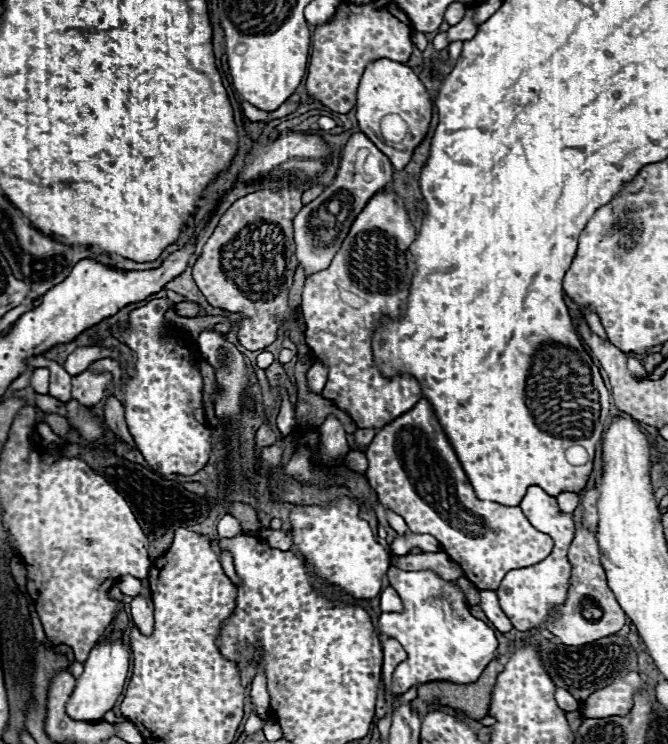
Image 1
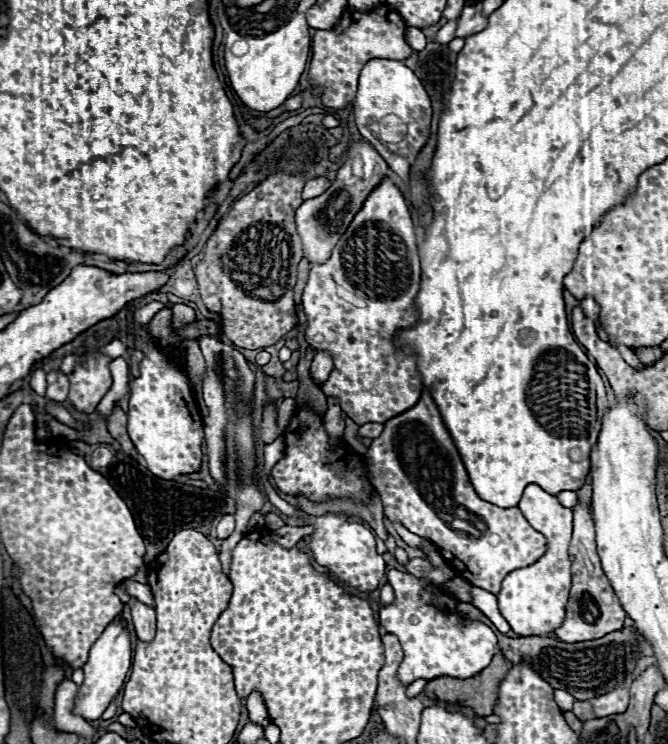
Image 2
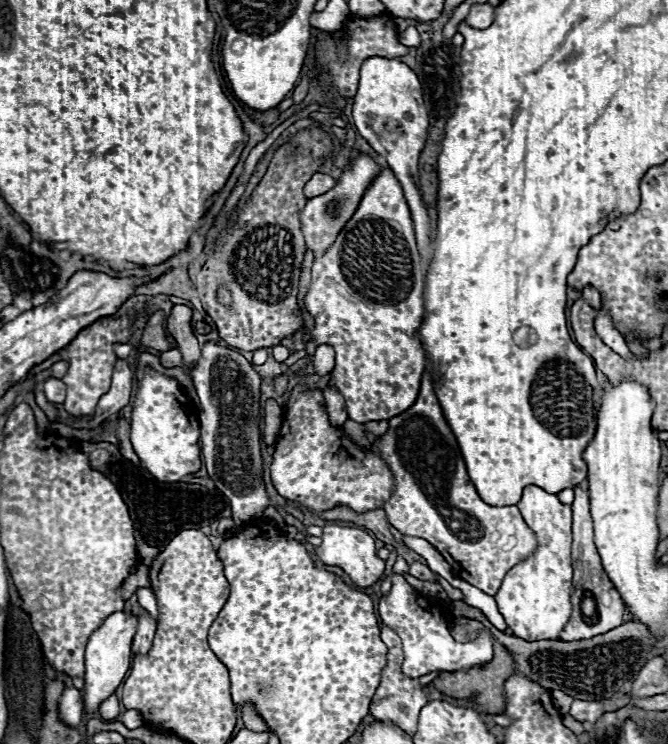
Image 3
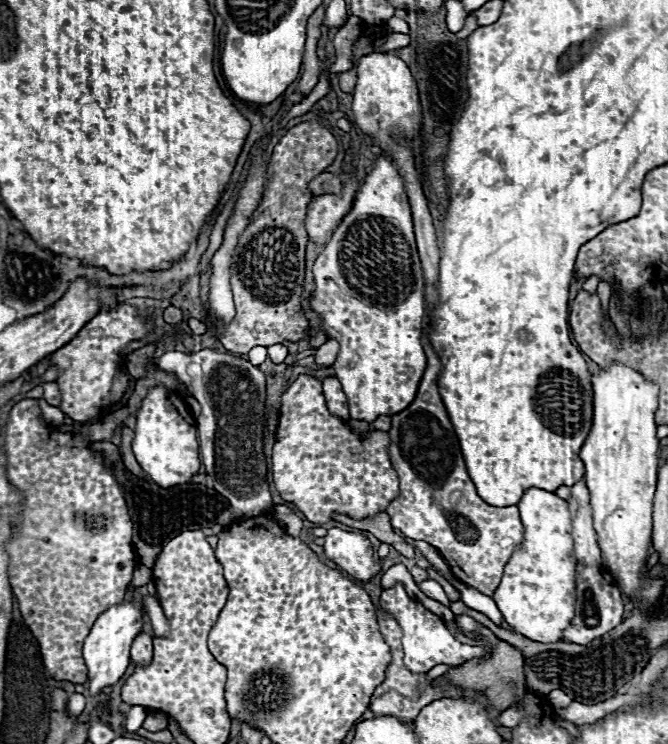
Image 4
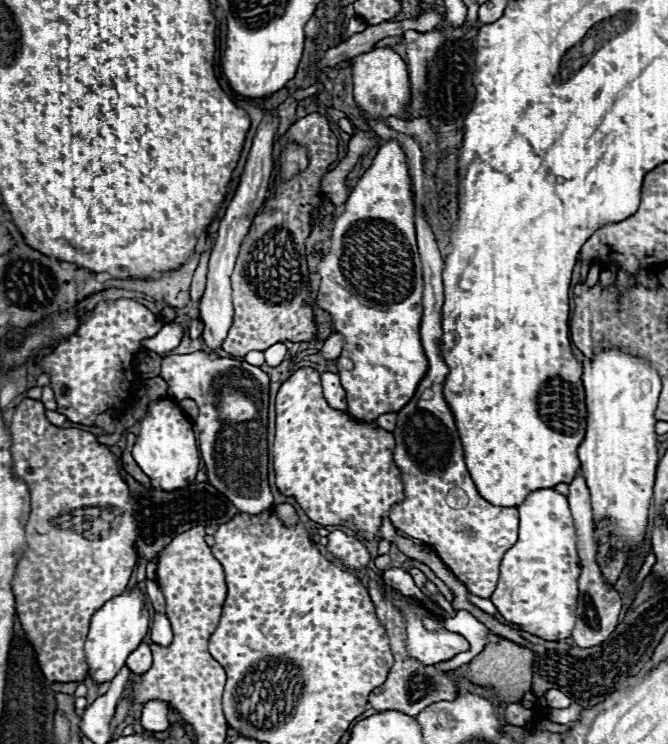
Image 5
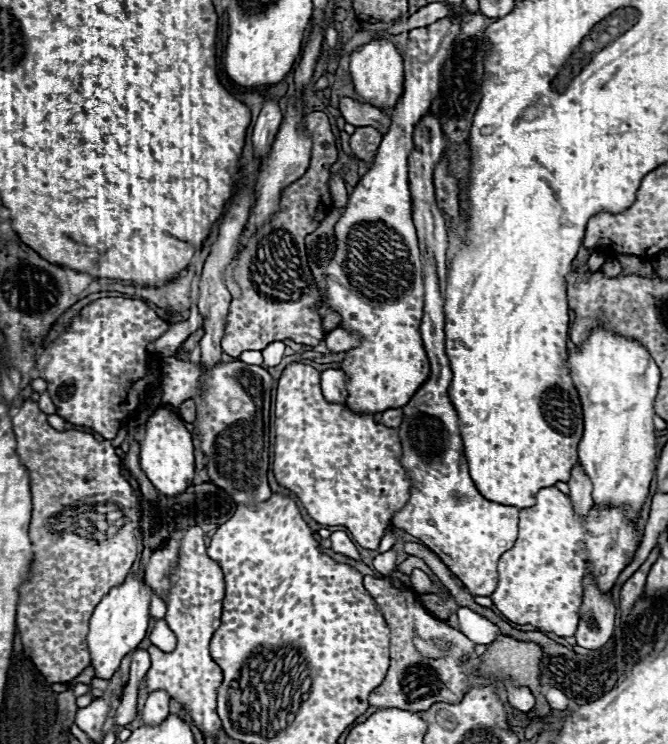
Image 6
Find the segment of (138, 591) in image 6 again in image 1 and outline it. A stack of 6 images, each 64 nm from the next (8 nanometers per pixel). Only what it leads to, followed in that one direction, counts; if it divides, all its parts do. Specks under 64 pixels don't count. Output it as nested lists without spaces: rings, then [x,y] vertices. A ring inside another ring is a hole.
[[[122,638],[110,642],[98,642],[92,648],[88,660],[84,662],[84,672],[76,682],[76,688],[68,700],[66,706],[68,716],[74,720],[102,720],[102,716],[108,710],[112,710],[112,706],[116,704],[118,696],[124,690],[128,666],[130,666],[130,652],[128,652],[128,644],[122,642]]]

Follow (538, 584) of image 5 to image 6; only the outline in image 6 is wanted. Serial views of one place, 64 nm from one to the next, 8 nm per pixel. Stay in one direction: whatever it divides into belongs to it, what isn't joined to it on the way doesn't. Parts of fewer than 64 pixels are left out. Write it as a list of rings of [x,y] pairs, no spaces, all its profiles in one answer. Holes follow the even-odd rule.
[[[556,486],[542,488],[536,494],[536,504],[520,510],[520,532],[518,532],[518,540],[514,548],[500,556],[500,562],[498,562],[500,580],[498,580],[498,588],[490,596],[494,606],[510,622],[530,624],[538,632],[554,632],[556,636],[562,636],[562,638],[574,636],[580,622],[584,576],[592,574],[598,590],[608,592],[612,584],[616,582],[618,574],[634,560],[636,550],[642,542],[644,518],[640,516],[638,520],[630,520],[626,514],[628,514],[626,506],[602,506],[602,508],[592,506],[590,512],[584,518],[580,518],[574,512],[570,496],[562,494]]]

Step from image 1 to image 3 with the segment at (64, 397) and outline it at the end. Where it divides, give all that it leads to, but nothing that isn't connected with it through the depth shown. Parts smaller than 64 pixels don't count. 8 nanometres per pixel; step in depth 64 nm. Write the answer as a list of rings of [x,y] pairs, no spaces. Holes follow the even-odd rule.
[[[48,378],[44,382],[44,394],[46,394],[48,402],[62,404],[64,402],[64,382],[58,378]]]

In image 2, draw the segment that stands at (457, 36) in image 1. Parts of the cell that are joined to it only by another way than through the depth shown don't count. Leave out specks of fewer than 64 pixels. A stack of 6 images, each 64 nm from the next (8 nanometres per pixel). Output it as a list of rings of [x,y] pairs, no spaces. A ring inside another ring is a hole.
[[[482,3],[466,5],[463,8],[460,22],[458,22],[458,28],[456,28],[456,36],[464,38],[464,36],[484,30],[486,26],[488,26],[488,16],[482,14]]]

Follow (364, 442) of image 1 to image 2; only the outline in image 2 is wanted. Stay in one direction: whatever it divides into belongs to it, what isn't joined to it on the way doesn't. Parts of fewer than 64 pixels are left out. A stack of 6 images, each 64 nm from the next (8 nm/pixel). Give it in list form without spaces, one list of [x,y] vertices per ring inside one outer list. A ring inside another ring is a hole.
[[[368,422],[368,424],[360,426],[358,434],[360,434],[362,438],[376,438],[376,436],[380,436],[380,434],[382,434],[382,430],[384,430],[384,424],[376,424],[376,422]]]

